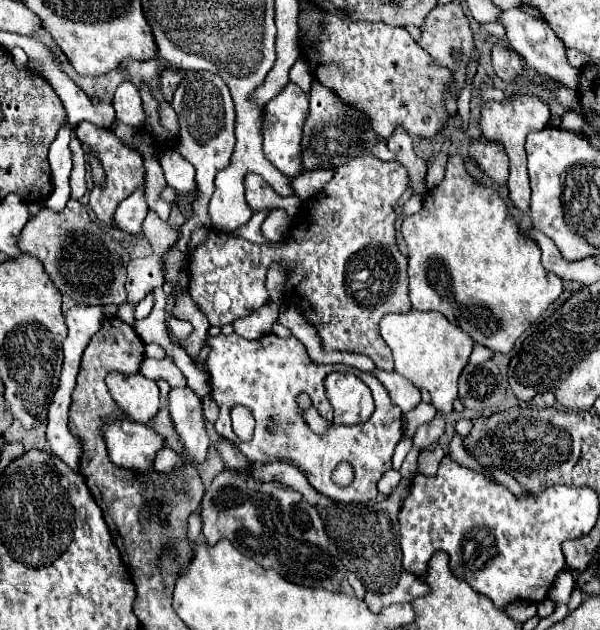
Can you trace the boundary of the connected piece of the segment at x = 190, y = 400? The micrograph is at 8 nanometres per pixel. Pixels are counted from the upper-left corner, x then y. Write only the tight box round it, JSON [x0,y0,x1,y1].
[168,385,210,467]

